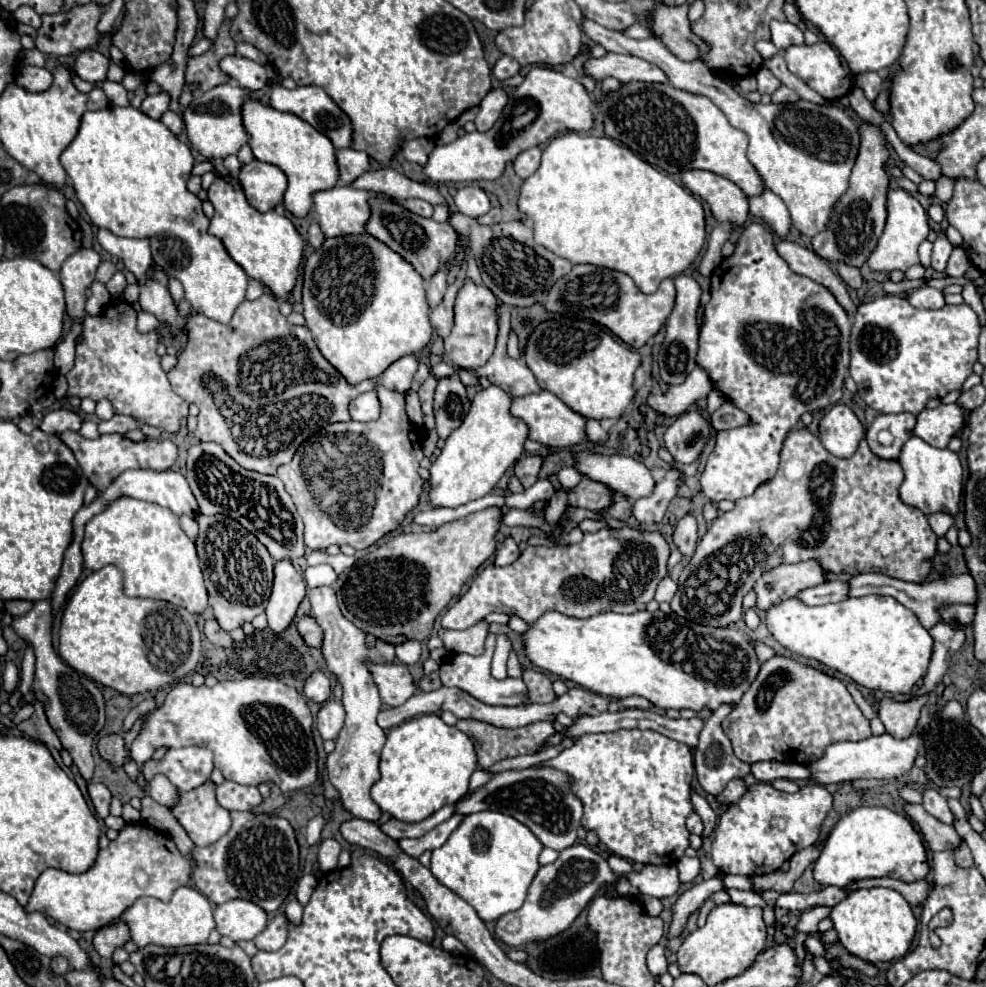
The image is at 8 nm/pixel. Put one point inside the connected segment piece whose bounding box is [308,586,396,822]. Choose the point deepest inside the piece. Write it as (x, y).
(353, 767)

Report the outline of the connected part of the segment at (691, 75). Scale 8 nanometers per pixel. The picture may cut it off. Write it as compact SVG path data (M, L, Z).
M582 20L582 30L590 40L604 46L608 52L630 54L656 64L666 76L668 84L692 94L708 96L738 130L744 130L750 138L748 160L758 170L764 186L778 194L792 216L792 226L806 236L816 236L826 228L830 212L838 198L848 188L850 170L856 162L860 148L860 132L854 120L838 106L820 106L806 100L794 104L752 104L740 96L730 84L720 80L704 62L678 60L658 38L650 36L644 40L632 40L622 32L610 30L592 22Z

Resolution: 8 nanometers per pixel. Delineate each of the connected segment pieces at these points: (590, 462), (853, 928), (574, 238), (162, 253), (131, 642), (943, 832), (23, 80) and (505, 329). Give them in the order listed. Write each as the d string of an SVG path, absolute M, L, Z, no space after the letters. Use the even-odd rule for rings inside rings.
M580 450L574 454L574 460L574 468L580 474L594 482L610 486L614 492L620 492L630 500L652 494L656 486L650 470L630 456L606 456L598 454L596 450Z
M890 888L856 890L832 908L830 918L842 946L850 954L856 954L868 962L890 962L902 958L914 940L918 924L906 898Z
M566 132L556 136L542 152L540 168L520 188L518 208L534 224L534 238L546 250L572 264L594 264L628 274L644 294L654 294L664 278L684 272L704 246L702 204L667 173L652 168L628 146L608 136L582 136Z
M108 106L102 110L88 110L82 116L80 130L70 146L60 154L60 162L92 224L108 228L116 236L150 238L154 264L162 266L170 278L180 280L192 310L220 324L228 324L232 320L234 310L244 302L248 274L228 256L220 238L208 236L210 220L202 212L202 202L196 194L186 190L194 160L184 142L174 138L174 134L160 120L148 118L134 106Z
M104 566L102 570L92 572L74 588L60 620L58 638L58 654L76 672L126 696L156 692L176 678L184 678L188 672L194 672L200 660L200 630L196 626L196 618L184 608L164 600L126 596L122 590L122 572L114 566Z
M906 804L904 810L918 824L930 850L934 850L934 852L936 850L948 850L948 848L956 848L960 844L960 836L954 830L954 826L944 824L938 818L934 818L932 814L928 814L922 808L922 804Z
M24 66L16 74L16 84L28 92L44 92L52 84L52 72L38 66Z
M500 306L500 332L498 332L498 342L492 358L472 370L474 376L478 378L488 378L490 384L500 386L504 392L510 396L524 396L532 392L540 392L540 386L534 378L534 374L528 370L524 360L514 360L506 354L506 342L508 342L508 332L510 332L510 308Z

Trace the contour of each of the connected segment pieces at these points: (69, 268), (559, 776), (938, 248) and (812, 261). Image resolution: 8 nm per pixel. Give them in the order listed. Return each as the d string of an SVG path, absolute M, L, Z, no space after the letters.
M78 250L72 254L60 268L60 282L66 292L66 308L74 322L82 322L86 318L84 290L94 282L96 268L100 264L100 254L96 250Z
M532 766L526 770L498 772L480 790L470 792L468 796L456 802L456 814L462 816L482 810L500 810L502 814L524 822L544 846L558 852L576 842L576 830L584 814L580 798L576 798L576 794L572 792L570 776L550 766Z
M938 236L936 242L934 242L934 250L932 250L932 268L936 272L944 272L946 262L950 258L950 252L952 252L952 244L948 242L948 238Z
M780 240L776 244L776 252L788 262L788 266L796 274L808 276L814 282L820 282L822 286L826 286L836 296L836 300L842 304L842 308L848 314L852 314L852 310L856 310L856 306L852 304L852 300L850 300L840 276L834 274L830 270L828 262L824 258L820 258L816 252L812 252L812 250L804 248L804 246L798 246L794 242L788 242L788 240Z

